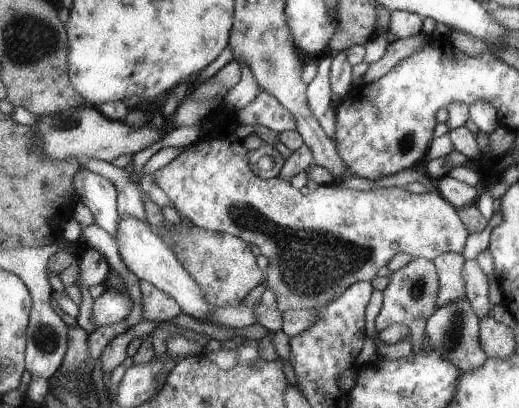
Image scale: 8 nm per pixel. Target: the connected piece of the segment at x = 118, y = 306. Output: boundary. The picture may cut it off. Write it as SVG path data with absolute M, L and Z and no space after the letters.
M104 289L104 292L94 299L93 321L97 326L108 326L126 319L133 304L131 294L116 289Z

